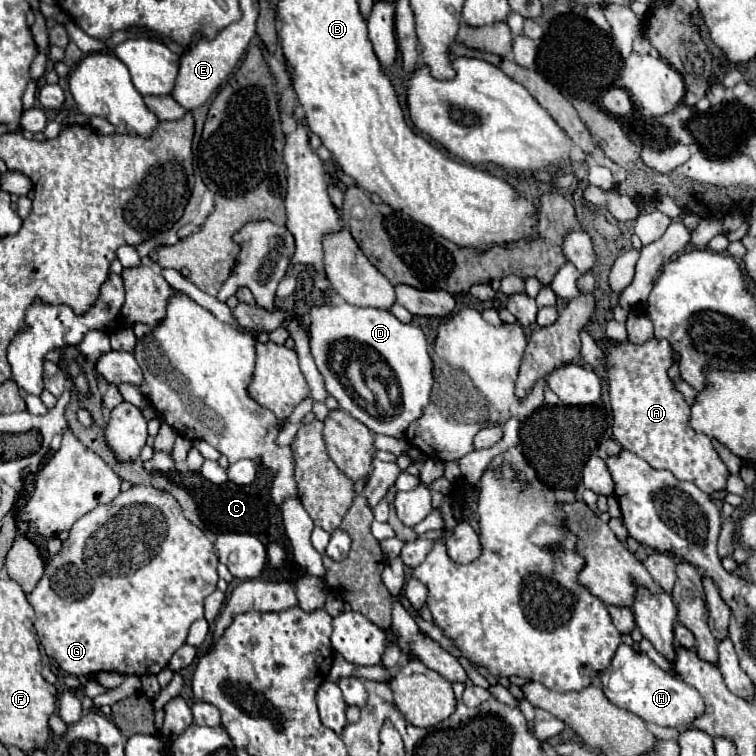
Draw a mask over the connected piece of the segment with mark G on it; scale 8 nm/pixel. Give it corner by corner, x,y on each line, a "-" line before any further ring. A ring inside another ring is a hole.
132,485
128,491
122,491
114,501
110,501
106,505
98,505
94,511
80,517
74,523
74,527
70,529
70,537
62,543
60,553
56,553
48,561
44,577
40,579
40,583
28,595
28,601
32,603
34,611
36,611
36,621
34,621
36,635
42,643
46,655
50,659
54,659
70,675
80,677
80,675
100,673
100,671
116,671
120,675
140,675
140,677
142,675
158,675
168,665
174,651
186,643
190,625
196,619
204,617
204,599
212,591
216,591
218,557
214,553
214,545
212,545
210,537
184,517
176,499
166,499
166,493
158,491
158,489
154,489
154,493
148,493
148,491
152,491
152,489
146,487
146,485

